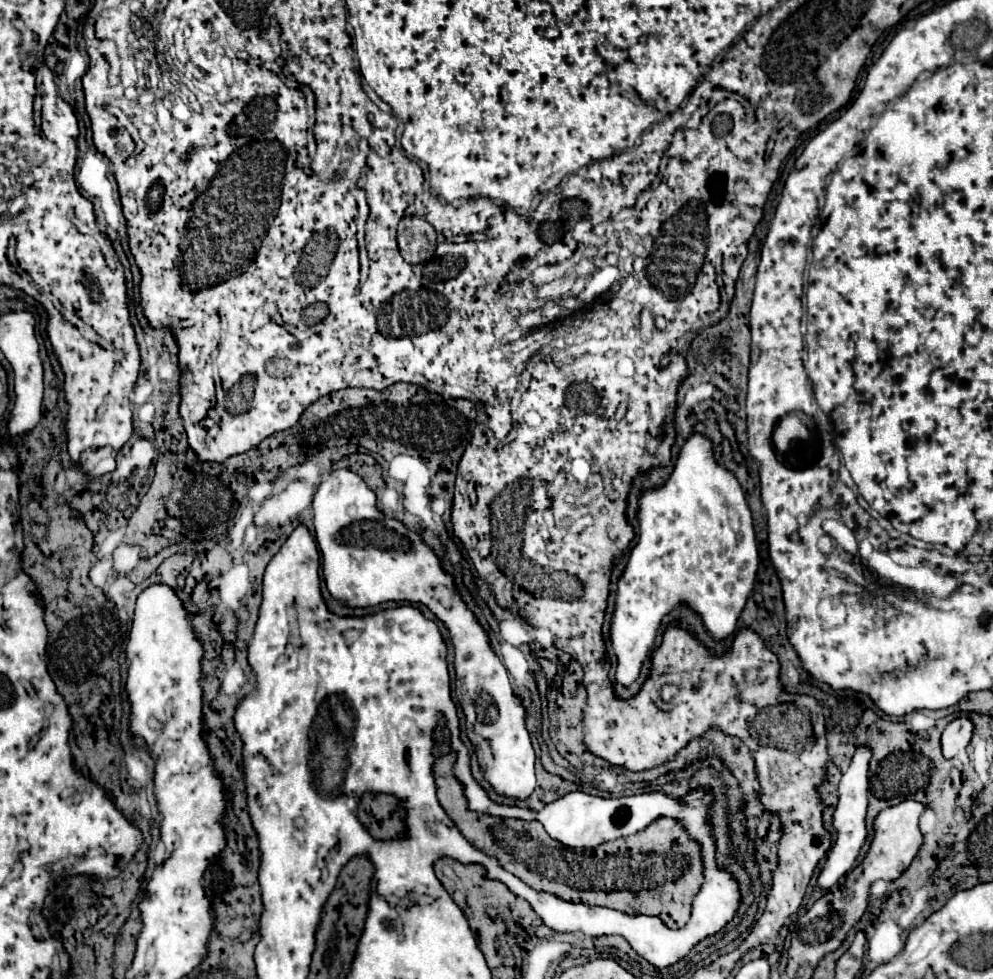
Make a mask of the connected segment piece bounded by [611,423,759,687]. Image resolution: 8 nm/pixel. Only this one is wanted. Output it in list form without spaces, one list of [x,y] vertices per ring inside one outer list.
[[[701,423],[695,425],[693,437],[683,445],[679,453],[679,467],[675,463],[669,483],[661,489],[647,491],[641,495],[637,517],[639,541],[629,555],[623,577],[619,579],[615,615],[611,621],[611,643],[617,655],[615,679],[625,687],[637,679],[641,663],[649,657],[661,619],[681,601],[689,603],[701,615],[707,631],[715,639],[729,637],[735,631],[737,617],[753,589],[759,565],[753,519],[745,495],[733,473],[715,463],[711,455],[711,441],[703,437]]]

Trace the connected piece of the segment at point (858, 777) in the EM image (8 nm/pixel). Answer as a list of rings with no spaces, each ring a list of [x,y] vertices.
[[[859,745],[855,751],[855,757],[847,769],[847,773],[841,777],[839,783],[839,805],[835,809],[835,843],[831,851],[827,853],[827,861],[817,878],[817,887],[823,891],[829,891],[841,877],[847,875],[847,871],[853,869],[855,859],[867,839],[867,805],[869,805],[869,761],[871,761],[871,747]]]

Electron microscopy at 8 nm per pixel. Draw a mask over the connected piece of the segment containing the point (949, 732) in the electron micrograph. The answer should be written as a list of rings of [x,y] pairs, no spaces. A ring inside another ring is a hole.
[[[957,717],[953,719],[943,735],[941,735],[941,749],[943,749],[943,755],[947,759],[951,757],[957,757],[959,753],[963,753],[969,745],[973,737],[973,721],[969,717]]]

